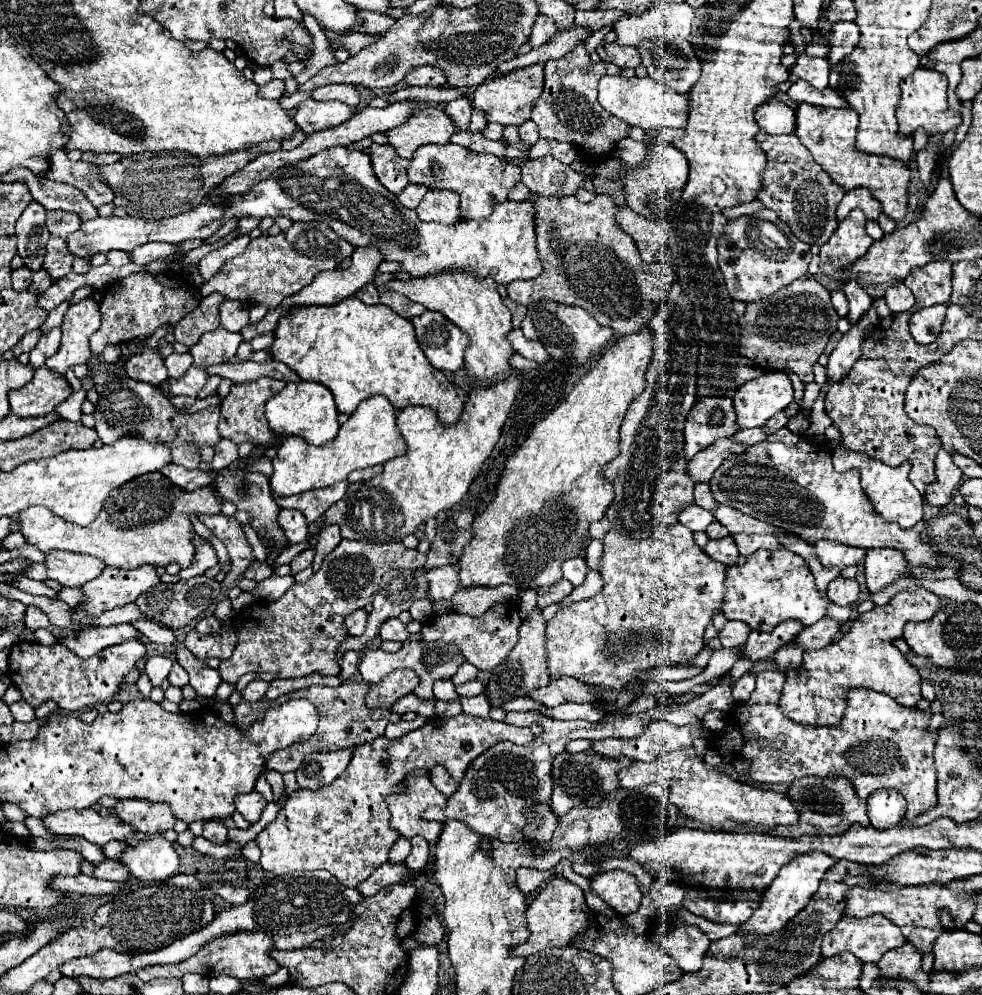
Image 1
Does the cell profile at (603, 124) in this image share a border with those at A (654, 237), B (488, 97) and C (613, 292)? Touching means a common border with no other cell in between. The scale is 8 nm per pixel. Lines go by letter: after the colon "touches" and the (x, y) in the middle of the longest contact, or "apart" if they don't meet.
A: apart
B: touches (541, 92)
C: apart

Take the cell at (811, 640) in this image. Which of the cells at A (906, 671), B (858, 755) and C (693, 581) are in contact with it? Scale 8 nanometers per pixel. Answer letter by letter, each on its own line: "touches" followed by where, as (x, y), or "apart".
A: touches (820, 647)
B: apart
C: apart

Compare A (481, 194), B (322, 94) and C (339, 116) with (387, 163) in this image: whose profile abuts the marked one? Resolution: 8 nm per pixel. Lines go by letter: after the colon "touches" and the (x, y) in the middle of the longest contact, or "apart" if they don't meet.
A: touches (406, 171)
B: apart
C: apart

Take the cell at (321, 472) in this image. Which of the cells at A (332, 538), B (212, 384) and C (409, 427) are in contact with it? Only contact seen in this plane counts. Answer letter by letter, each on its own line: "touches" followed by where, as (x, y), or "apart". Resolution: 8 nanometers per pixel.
A: apart
B: apart
C: touches (403, 439)

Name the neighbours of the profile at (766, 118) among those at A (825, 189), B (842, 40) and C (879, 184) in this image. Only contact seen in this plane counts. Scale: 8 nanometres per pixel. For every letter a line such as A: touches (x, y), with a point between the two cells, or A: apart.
A: touches (775, 134)
B: apart
C: touches (794, 121)

